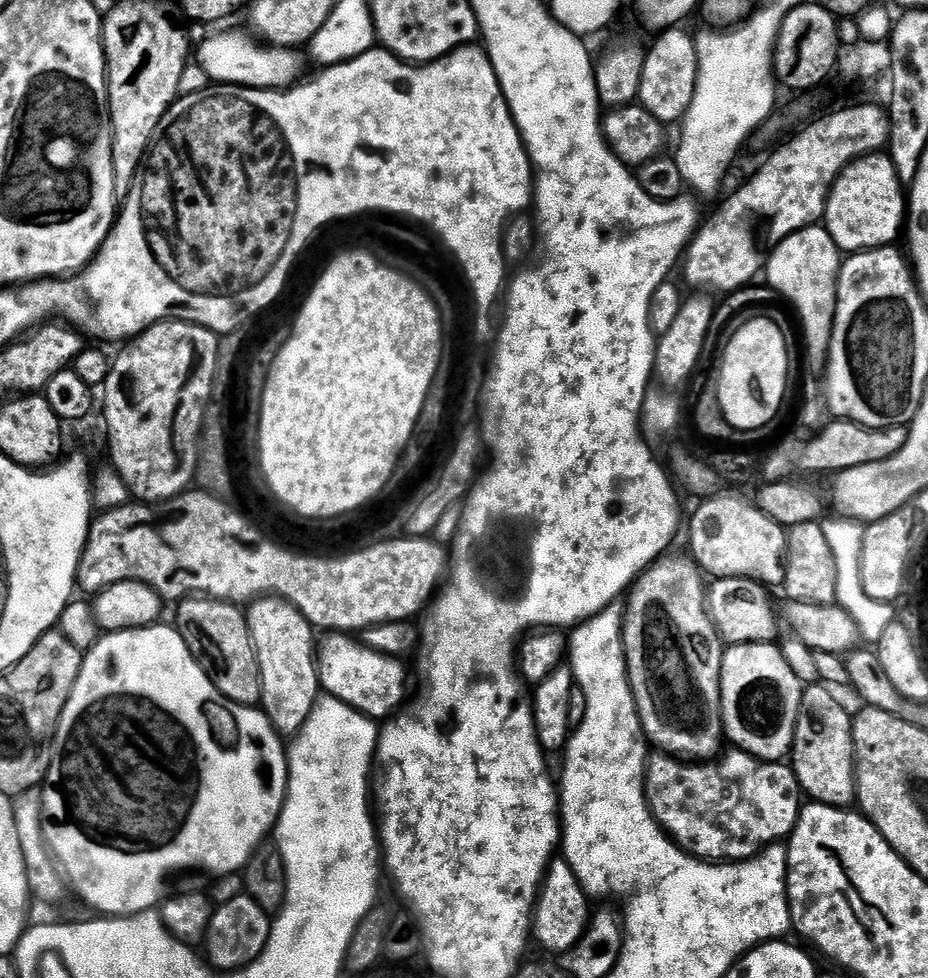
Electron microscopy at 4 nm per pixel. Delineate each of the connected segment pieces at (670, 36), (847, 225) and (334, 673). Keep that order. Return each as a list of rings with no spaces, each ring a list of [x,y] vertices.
[[[672,26],[661,31],[656,37],[656,45],[643,57],[644,68],[641,71],[641,86],[639,92],[639,103],[649,112],[658,118],[660,123],[671,126],[672,123],[683,121],[684,115],[688,112],[690,102],[696,93],[696,75],[698,74],[698,58],[696,57],[696,41],[690,35],[679,32],[681,29]]]
[[[873,154],[871,156],[861,156],[859,160],[853,160],[837,178],[835,184],[832,186],[832,191],[828,193],[828,205],[824,208],[824,215],[822,217],[823,223],[826,225],[829,234],[834,238],[836,245],[840,247],[841,253],[855,254],[858,252],[870,252],[873,248],[886,248],[897,243],[896,239],[901,239],[902,229],[906,224],[906,192],[900,189],[901,173],[897,171],[895,165],[892,164],[892,157],[888,154]]]
[[[348,634],[325,636],[328,637],[319,641],[316,653],[316,673],[320,675],[321,689],[335,700],[346,702],[363,716],[377,722],[387,721],[401,707],[400,702],[404,698],[404,668],[396,661],[397,657],[386,652],[375,652]]]

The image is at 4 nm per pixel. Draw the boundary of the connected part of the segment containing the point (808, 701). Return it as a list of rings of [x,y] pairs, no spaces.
[[[817,682],[805,687],[804,697],[800,703],[800,713],[796,719],[796,729],[790,749],[790,763],[800,783],[801,793],[809,801],[817,804],[829,804],[831,808],[851,809],[857,803],[856,799],[856,751],[852,737],[853,713],[847,712],[838,701],[832,697],[833,689]]]

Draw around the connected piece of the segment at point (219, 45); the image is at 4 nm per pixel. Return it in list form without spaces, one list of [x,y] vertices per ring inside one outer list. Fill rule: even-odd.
[[[222,32],[206,39],[198,50],[201,68],[215,83],[239,84],[240,87],[279,91],[299,81],[302,64],[293,49],[258,46],[242,32]]]

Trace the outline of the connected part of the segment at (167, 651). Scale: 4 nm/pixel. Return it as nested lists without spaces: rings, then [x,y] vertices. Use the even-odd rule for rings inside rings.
[[[157,622],[150,628],[131,628],[125,632],[110,632],[101,635],[96,641],[94,647],[87,649],[84,656],[84,665],[80,668],[78,678],[72,687],[70,698],[66,702],[66,706],[60,715],[60,721],[56,727],[56,735],[50,741],[50,751],[52,757],[48,763],[48,773],[44,775],[44,782],[40,788],[40,831],[44,833],[44,842],[48,845],[49,852],[52,853],[57,865],[62,869],[63,875],[66,877],[67,883],[76,887],[76,892],[89,904],[92,908],[97,908],[97,913],[103,914],[108,918],[118,916],[136,916],[140,912],[146,912],[155,909],[157,905],[165,899],[166,891],[164,887],[168,884],[168,879],[175,872],[188,872],[191,868],[201,868],[204,872],[216,872],[215,874],[236,874],[243,869],[256,852],[257,848],[265,843],[264,835],[271,833],[276,827],[276,821],[280,819],[280,811],[284,809],[284,798],[288,795],[288,757],[286,755],[286,744],[282,739],[281,733],[272,727],[268,717],[264,715],[259,707],[249,706],[247,704],[239,704],[232,701],[231,698],[224,696],[216,689],[214,682],[210,680],[199,664],[197,658],[190,652],[183,641],[182,634],[175,626],[167,628],[164,622]]]

